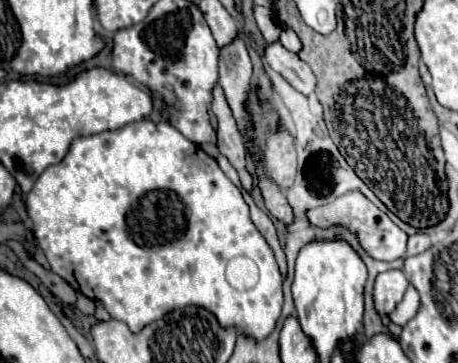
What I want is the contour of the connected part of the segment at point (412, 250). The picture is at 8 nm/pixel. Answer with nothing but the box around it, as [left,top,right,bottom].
[407,234,431,256]

